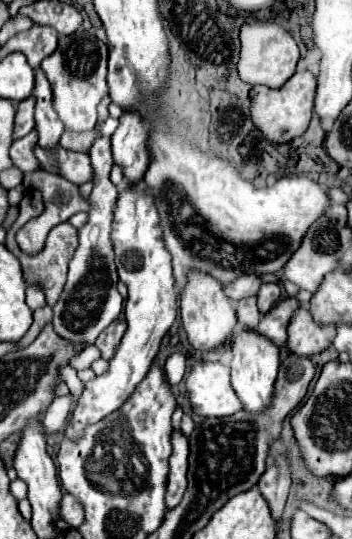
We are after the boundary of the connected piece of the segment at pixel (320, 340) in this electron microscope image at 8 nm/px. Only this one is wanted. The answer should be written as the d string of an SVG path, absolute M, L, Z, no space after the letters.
M306 308L296 310L294 318L288 324L288 340L286 346L290 352L298 356L314 356L326 350L334 340L336 328L334 326L318 326L312 322L310 312Z

